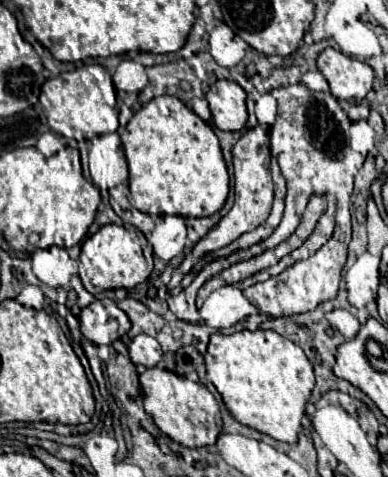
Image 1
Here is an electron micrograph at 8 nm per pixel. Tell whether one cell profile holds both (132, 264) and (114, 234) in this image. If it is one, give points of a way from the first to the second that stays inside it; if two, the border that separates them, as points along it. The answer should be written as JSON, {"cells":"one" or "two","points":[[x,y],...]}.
{"cells":"one","points":[[119,248]]}

